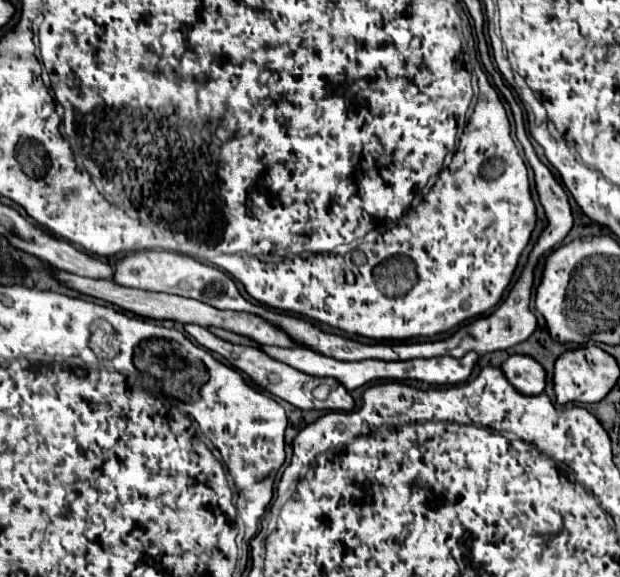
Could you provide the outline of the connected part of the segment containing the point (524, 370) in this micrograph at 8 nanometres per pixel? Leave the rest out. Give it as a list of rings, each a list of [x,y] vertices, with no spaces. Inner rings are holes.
[[[514,354],[502,364],[502,370],[504,370],[508,382],[514,384],[514,388],[520,390],[522,394],[536,396],[536,394],[544,392],[546,372],[540,366],[540,362],[534,360],[532,356]]]

